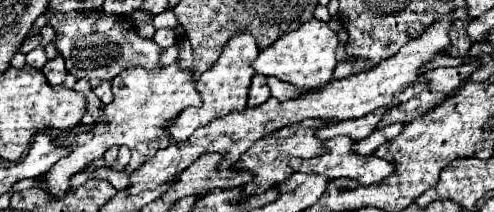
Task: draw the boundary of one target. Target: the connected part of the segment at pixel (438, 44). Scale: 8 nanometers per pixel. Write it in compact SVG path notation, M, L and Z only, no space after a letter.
M443 19L443 21L427 27L427 31L423 31L423 35L419 35L419 39L413 39L411 43L403 45L395 57L385 59L383 63L379 63L377 67L373 67L369 71L363 71L363 73L357 73L357 75L351 75L345 79L333 79L327 85L323 85L321 89L317 89L315 93L307 93L299 99L289 99L289 101L279 103L275 97L271 97L261 107L255 107L255 109L247 107L241 113L233 111L227 117L215 119L209 125L199 127L185 143L173 141L167 149L157 151L155 157L147 159L139 169L129 173L129 191L141 193L145 189L157 189L159 185L173 181L189 163L199 159L203 153L223 155L219 169L229 169L255 141L271 135L277 129L299 123L303 119L321 119L327 123L339 123L345 119L363 117L363 115L371 113L373 109L385 107L385 105L399 105L399 103L409 101L413 95L423 91L423 83L413 85L415 79L421 75L419 67L449 47L449 29L451 29L451 21Z

